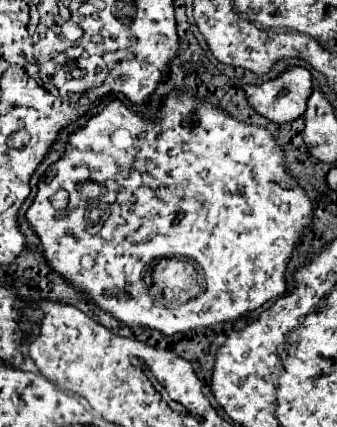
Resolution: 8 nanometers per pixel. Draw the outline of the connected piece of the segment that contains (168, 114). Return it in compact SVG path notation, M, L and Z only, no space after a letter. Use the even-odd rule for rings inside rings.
M171 90L153 120L131 112L119 98L115 98L105 106L105 112L91 116L83 128L71 132L61 158L51 164L47 174L39 180L37 196L27 210L27 222L41 240L49 268L73 288L95 300L97 308L113 316L119 314L119 320L129 328L145 326L165 336L173 336L221 322L233 322L245 312L253 312L271 298L285 294L287 262L297 250L305 230L313 226L313 200L289 174L285 150L267 128L233 118L207 98ZM119 128L129 130L133 138L133 144L125 150L117 150L111 144L111 134ZM119 168L123 178L131 168L137 168L143 176L143 184L131 194L133 209L126 202L120 204L124 222L117 226L113 238L101 240L97 238L101 229L99 220L109 216L107 204L117 198L115 190L119 190L119 184L115 174ZM61 188L67 190L71 198L67 208L57 210L51 204L51 196ZM169 257L191 258L203 268L205 292L201 296L181 306L163 306L155 300L159 294L147 287L143 274L155 258Z

